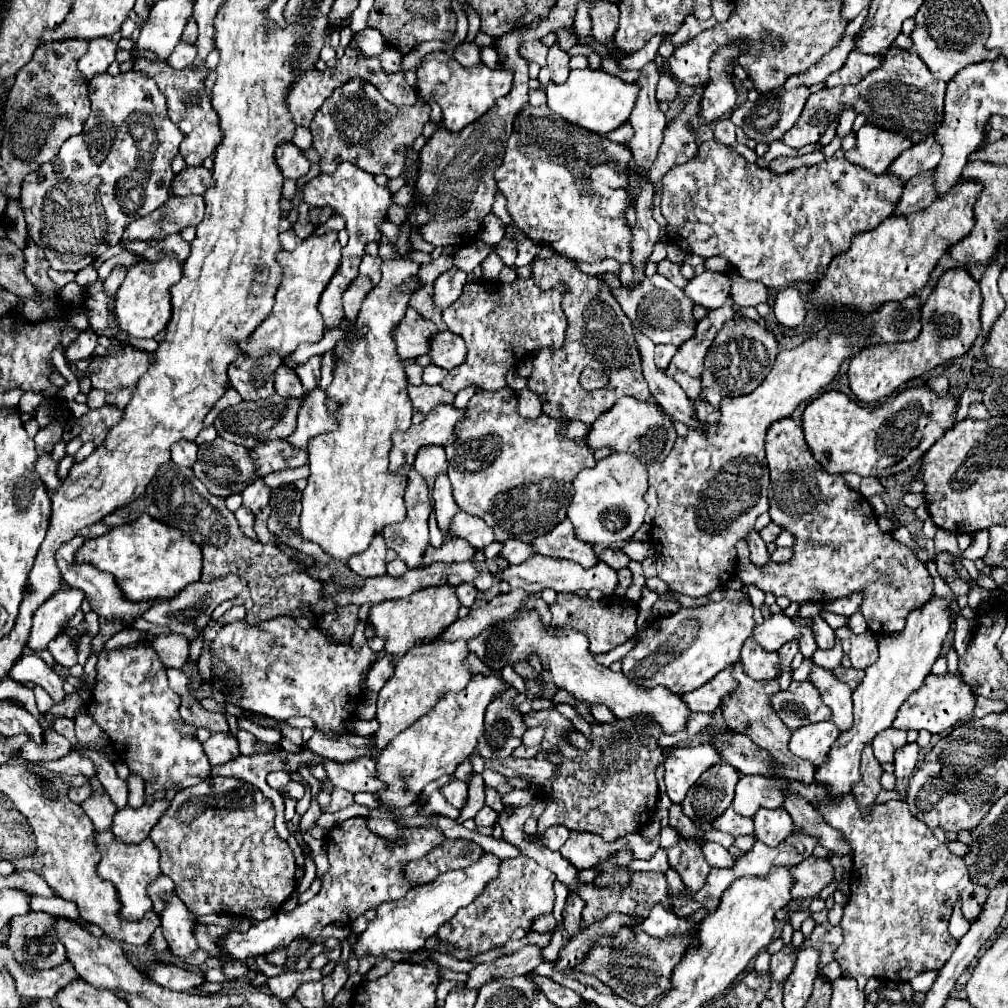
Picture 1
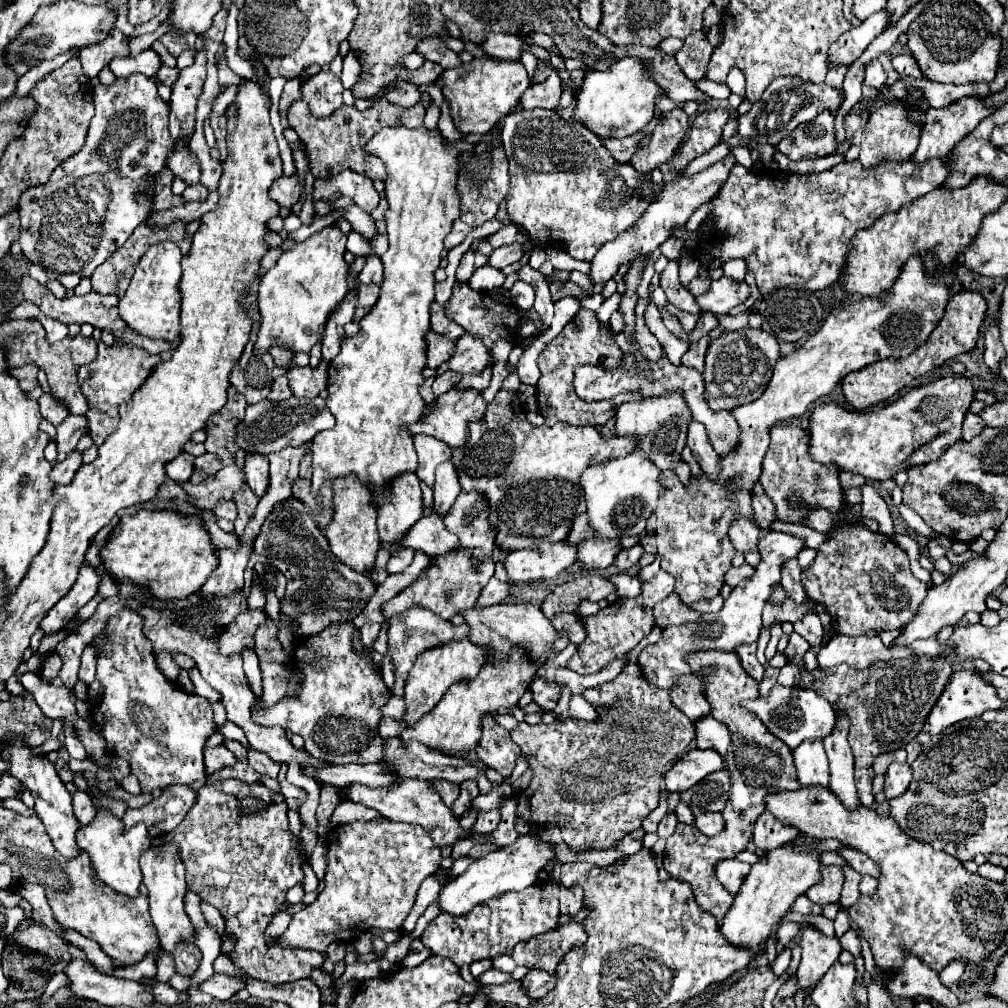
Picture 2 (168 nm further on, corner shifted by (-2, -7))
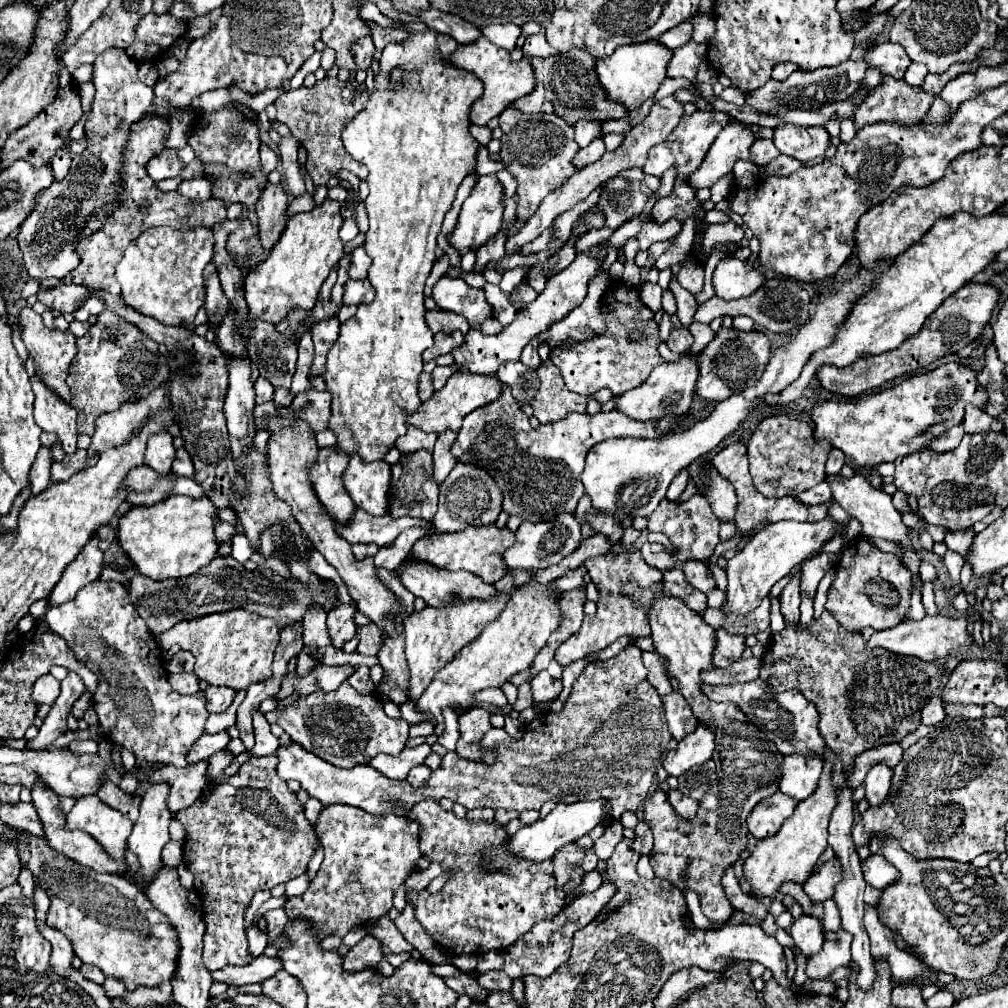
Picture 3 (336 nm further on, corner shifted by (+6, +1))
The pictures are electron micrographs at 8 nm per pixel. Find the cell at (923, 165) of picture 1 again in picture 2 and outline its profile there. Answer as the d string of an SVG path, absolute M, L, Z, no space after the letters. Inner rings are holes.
M969 96L969 98L959 98L957 104L951 104L949 108L941 108L941 110L929 110L925 116L925 124L921 130L921 142L917 152L913 154L913 160L923 164L925 160L933 158L933 156L947 156L951 154L951 150L955 148L957 142L961 142L969 132L973 132L973 128L985 118L991 116L993 108L985 108L985 104L981 104L981 100L977 100L977 96Z

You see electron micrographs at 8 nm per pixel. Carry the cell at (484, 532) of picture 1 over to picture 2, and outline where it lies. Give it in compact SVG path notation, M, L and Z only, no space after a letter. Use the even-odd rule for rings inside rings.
M431 514L431 516L423 516L421 520L417 520L413 528L409 528L405 540L401 540L401 546L421 550L427 556L441 556L457 548L459 540L445 528L441 516Z

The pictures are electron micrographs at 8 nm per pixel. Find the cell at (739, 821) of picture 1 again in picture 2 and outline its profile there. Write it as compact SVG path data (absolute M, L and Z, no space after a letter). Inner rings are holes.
M705 812L695 816L695 828L705 836L717 836L723 830L723 816L717 812Z

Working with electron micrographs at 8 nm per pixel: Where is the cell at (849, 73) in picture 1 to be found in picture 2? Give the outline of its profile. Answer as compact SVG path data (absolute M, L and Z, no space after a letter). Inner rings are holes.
M871 60L871 64L867 64L867 68L865 68L865 82L863 84L881 88L885 82L887 82L887 74L885 74L881 62L879 60Z

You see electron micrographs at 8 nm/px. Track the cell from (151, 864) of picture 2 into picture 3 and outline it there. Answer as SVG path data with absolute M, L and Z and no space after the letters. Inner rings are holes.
M157 784L153 788L147 788L143 794L143 802L139 806L139 820L133 824L133 832L127 838L127 846L133 854L137 854L139 864L141 864L141 872L143 872L143 888L147 890L149 884L153 882L153 878L157 876L157 872L163 868L163 860L161 860L161 850L165 848L165 844L171 840L169 836L169 824L171 824L171 812L165 808L165 796L167 796L169 788L165 788L165 784Z

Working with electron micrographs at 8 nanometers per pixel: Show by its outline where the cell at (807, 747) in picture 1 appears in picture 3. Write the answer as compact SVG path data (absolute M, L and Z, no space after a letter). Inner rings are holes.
M793 752L783 758L779 790L795 800L805 800L817 788L819 774L823 770L823 760L817 754Z

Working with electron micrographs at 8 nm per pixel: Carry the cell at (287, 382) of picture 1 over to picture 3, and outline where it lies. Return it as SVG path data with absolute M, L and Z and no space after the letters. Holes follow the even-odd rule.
M259 376L259 378L255 380L255 394L257 394L255 402L261 404L261 402L267 402L267 400L273 400L273 390L275 390L273 384L271 384L267 378Z

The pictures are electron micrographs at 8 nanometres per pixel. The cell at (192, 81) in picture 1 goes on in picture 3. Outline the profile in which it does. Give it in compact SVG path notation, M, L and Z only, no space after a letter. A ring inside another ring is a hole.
M165 150L147 162L147 172L155 182L163 178L175 178L183 168L185 164L179 160L177 150Z

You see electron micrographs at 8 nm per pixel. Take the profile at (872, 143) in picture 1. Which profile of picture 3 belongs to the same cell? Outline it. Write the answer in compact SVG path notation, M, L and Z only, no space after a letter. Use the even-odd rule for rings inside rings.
M883 76L881 84L869 92L869 96L861 102L861 106L855 110L855 130L861 130L867 124L875 124L875 122L893 122L893 124L901 124L901 126L911 126L917 124L921 120L921 116L925 116L925 112L929 110L929 104L933 102L933 94L923 92L917 86L909 86L905 80L893 80L891 76Z

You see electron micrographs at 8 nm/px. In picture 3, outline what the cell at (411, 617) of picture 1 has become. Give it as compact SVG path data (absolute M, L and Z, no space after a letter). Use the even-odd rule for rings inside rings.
M495 526L467 528L467 530L455 532L455 534L437 532L437 540L425 540L425 538L417 540L407 560L421 560L427 564L435 564L437 568L443 566L445 570L467 570L467 572L473 572L479 578L483 578L483 582L495 584L507 572L505 564L501 564L501 556L505 552L505 548L509 548L513 544L513 540L515 540L513 532L509 532L507 528L499 530Z

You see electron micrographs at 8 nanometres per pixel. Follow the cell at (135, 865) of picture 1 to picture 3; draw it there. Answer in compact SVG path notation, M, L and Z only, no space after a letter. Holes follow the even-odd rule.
M97 796L79 798L73 810L67 814L65 824L69 830L83 830L91 834L115 860L125 860L131 826L133 822L127 816L101 802Z

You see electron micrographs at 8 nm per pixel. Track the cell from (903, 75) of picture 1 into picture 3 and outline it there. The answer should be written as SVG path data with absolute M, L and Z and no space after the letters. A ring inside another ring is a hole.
M781 124L775 128L773 142L781 154L809 162L823 156L829 148L829 132L823 126L793 126Z

